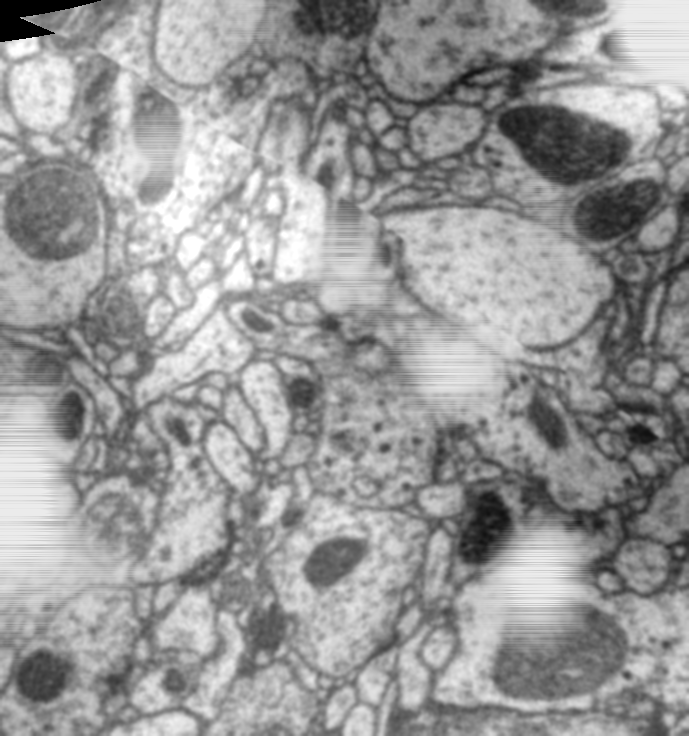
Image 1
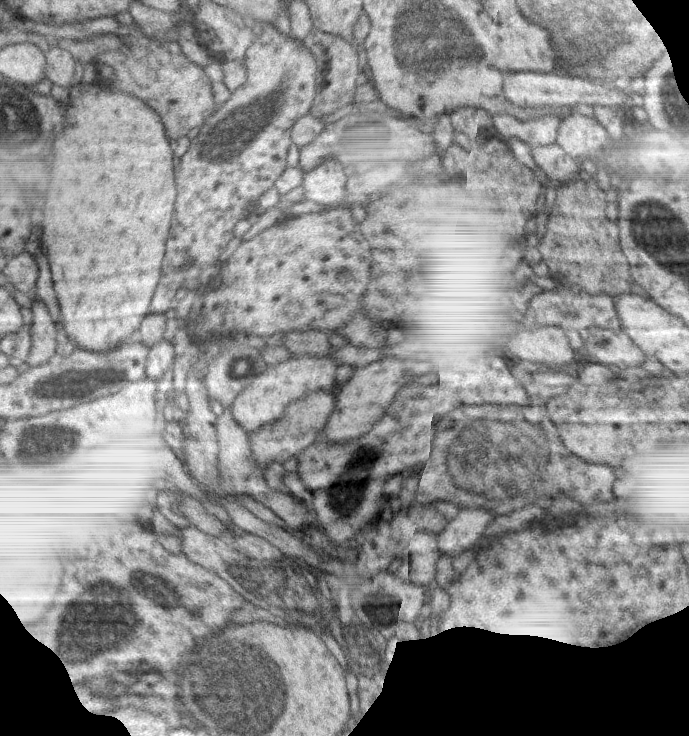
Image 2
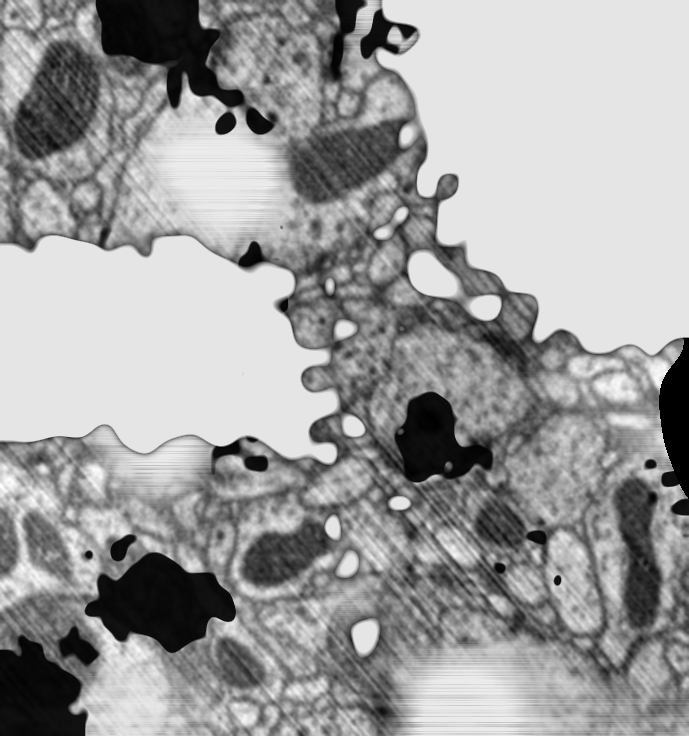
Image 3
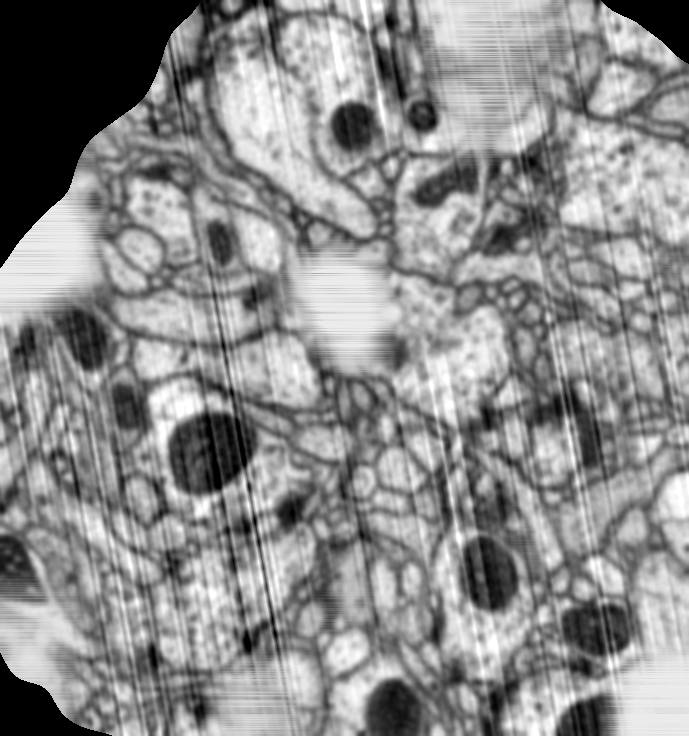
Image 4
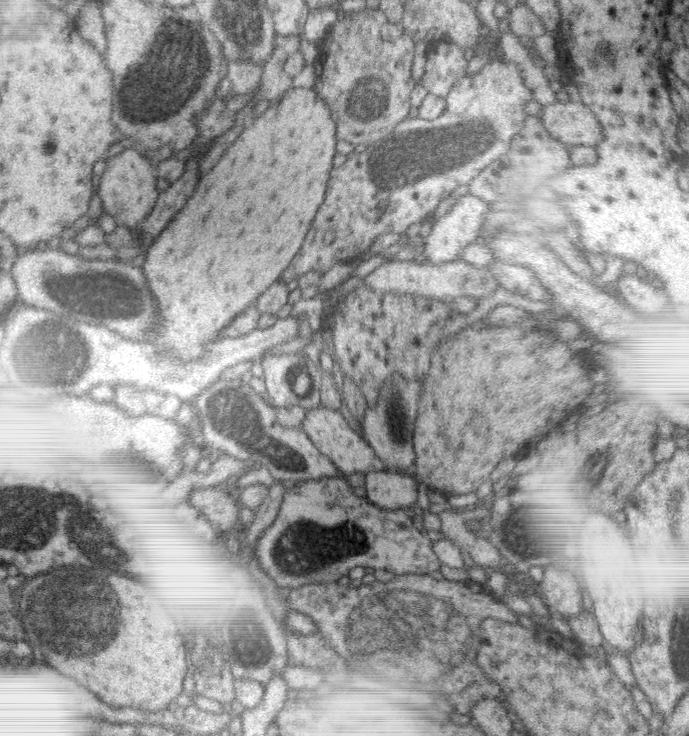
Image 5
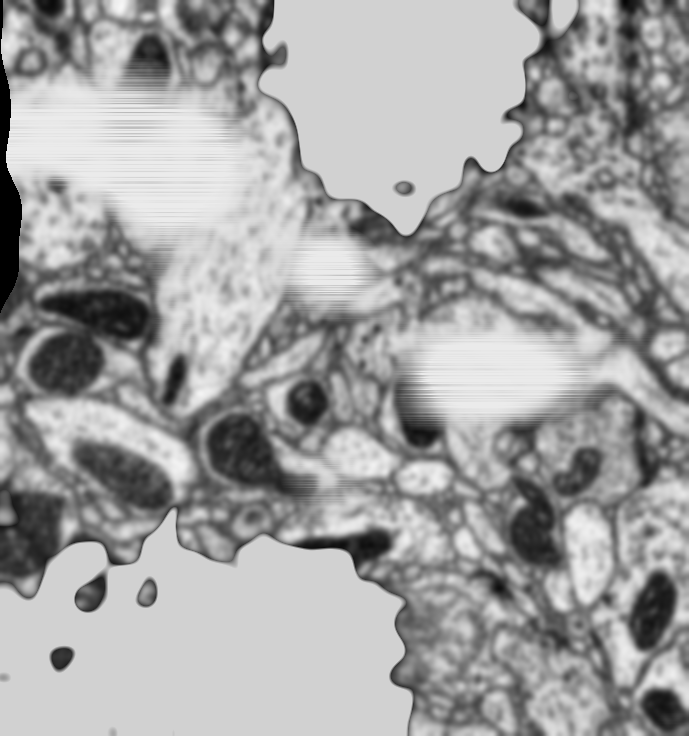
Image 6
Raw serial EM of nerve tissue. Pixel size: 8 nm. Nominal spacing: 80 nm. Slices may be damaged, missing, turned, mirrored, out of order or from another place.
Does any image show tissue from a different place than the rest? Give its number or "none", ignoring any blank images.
4

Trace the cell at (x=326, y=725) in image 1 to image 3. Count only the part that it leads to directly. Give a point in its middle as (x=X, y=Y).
(x=563, y=391)

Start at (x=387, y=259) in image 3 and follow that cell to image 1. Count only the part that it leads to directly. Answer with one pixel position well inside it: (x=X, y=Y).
(x=437, y=501)

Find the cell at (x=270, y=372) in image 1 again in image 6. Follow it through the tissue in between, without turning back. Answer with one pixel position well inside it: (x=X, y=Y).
(x=355, y=453)

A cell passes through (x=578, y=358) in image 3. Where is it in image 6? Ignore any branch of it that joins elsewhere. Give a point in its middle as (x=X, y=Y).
(x=667, y=344)

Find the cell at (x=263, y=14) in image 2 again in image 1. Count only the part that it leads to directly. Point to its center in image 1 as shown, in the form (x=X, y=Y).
(x=683, y=498)

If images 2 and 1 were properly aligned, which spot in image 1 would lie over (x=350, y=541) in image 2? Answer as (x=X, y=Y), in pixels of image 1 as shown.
(x=135, y=403)

